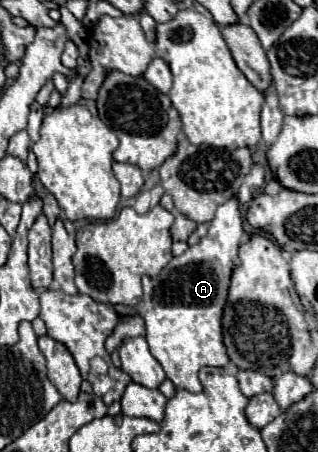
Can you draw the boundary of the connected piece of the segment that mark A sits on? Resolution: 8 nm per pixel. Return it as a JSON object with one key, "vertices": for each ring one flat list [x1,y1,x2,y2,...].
{"vertices":[[236,197,228,199,216,209,214,219,210,221,208,233,192,247,188,247,182,255,174,257,158,277,142,277,142,303,140,303,140,315,146,323,146,341,150,345,150,353,156,357,156,361,162,365,166,377,178,387,192,393,198,393,202,389,198,381,198,371,204,365,210,367,224,367,228,363,226,347,222,343,222,307,226,305,226,287,230,283,230,271,234,265,238,265,238,247,242,243,244,229,242,229,242,215]]}

